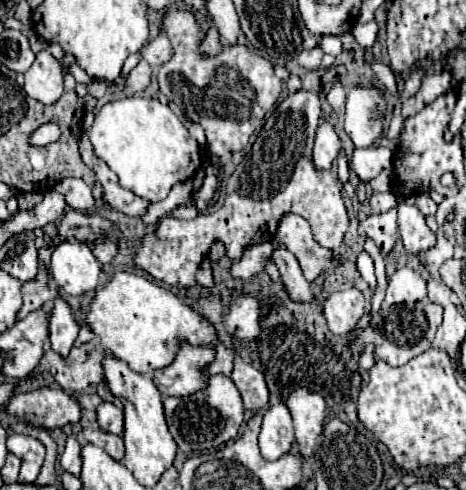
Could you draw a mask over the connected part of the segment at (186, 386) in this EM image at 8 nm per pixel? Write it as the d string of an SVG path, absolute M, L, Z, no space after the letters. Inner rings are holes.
M187 340L179 342L179 352L175 360L155 370L153 382L163 396L189 396L195 394L209 384L207 366L215 360L213 346L191 346Z

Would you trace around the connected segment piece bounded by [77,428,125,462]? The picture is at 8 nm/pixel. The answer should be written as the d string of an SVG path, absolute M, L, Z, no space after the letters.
M83 428L83 430L77 432L77 442L79 442L81 446L85 446L85 444L95 444L95 446L103 448L105 452L109 452L109 456L111 456L113 460L117 460L117 462L121 462L123 456L125 456L123 440L121 440L119 436L113 436L113 434L109 434L109 432L103 432L103 430L87 430L87 428Z

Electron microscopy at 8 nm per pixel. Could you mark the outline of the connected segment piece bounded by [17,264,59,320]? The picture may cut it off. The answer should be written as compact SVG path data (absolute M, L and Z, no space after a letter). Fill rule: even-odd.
M39 264L37 276L25 282L21 288L23 308L17 312L17 320L23 320L31 310L41 308L45 302L51 302L59 296L57 290L51 286L51 282L53 282L53 276L49 274L49 268L45 264Z

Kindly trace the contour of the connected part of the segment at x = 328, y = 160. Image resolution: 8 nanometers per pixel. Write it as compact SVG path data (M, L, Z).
M321 120L317 128L317 136L315 136L315 146L313 146L315 168L325 168L325 170L331 168L339 150L341 150L341 142L333 124Z

